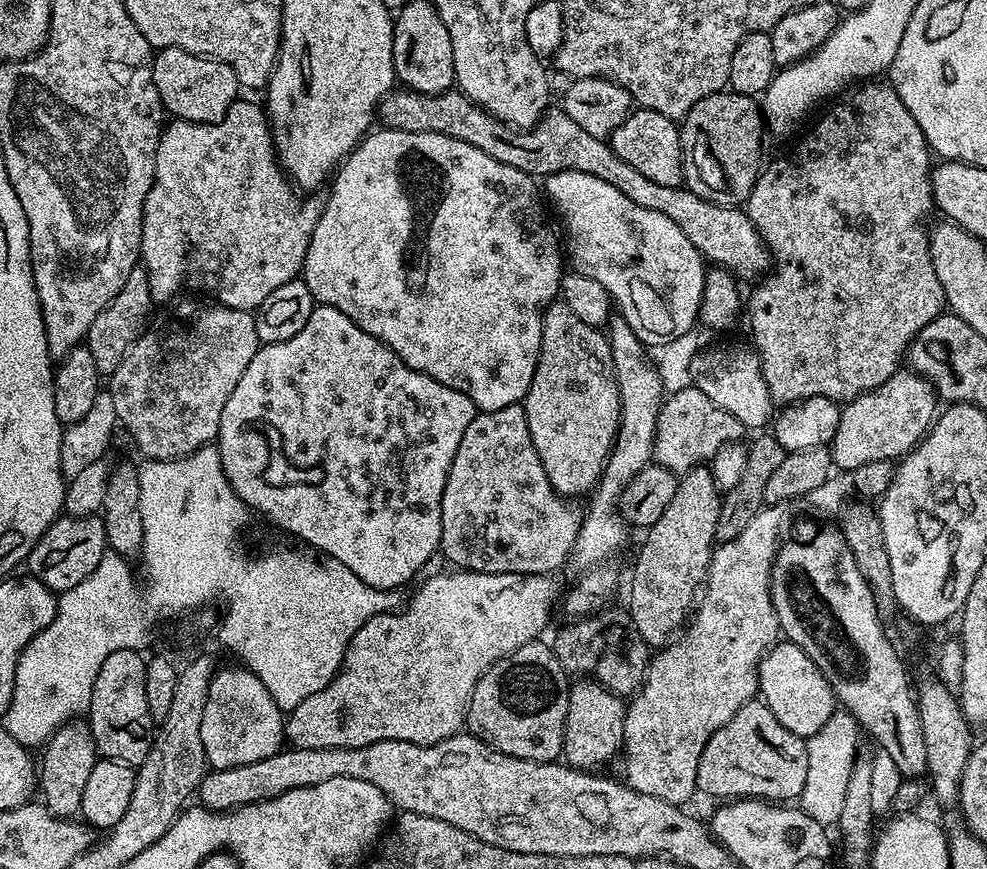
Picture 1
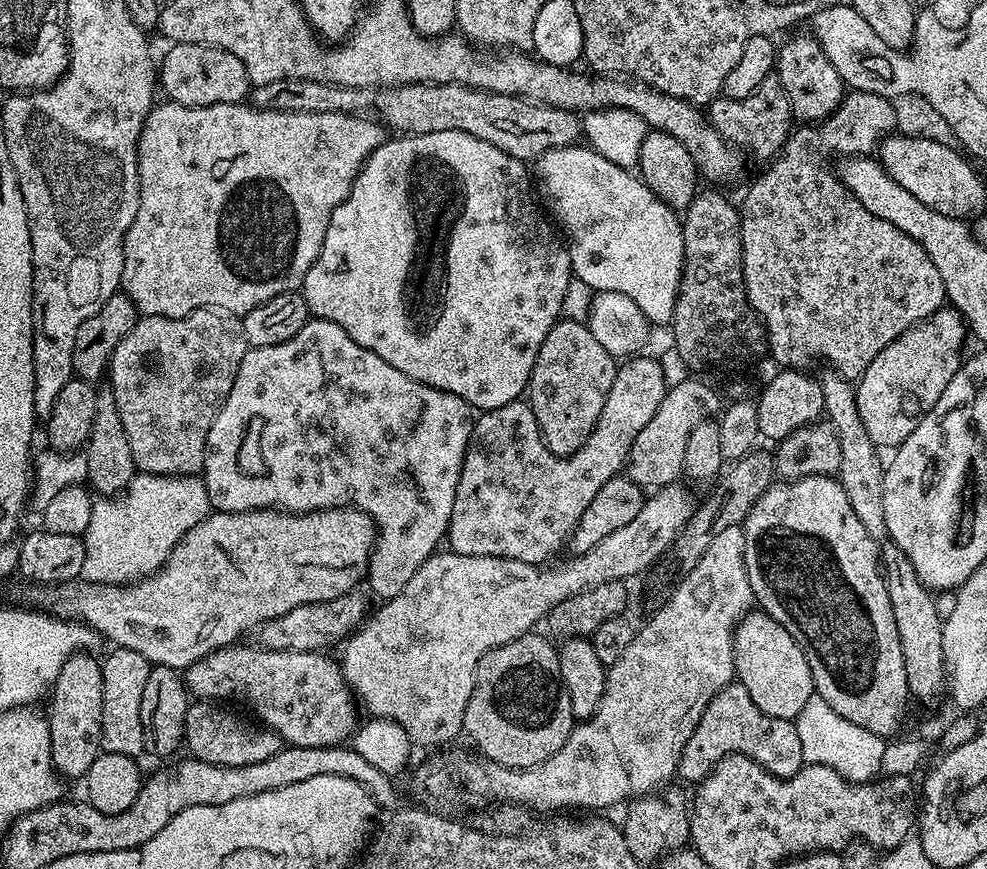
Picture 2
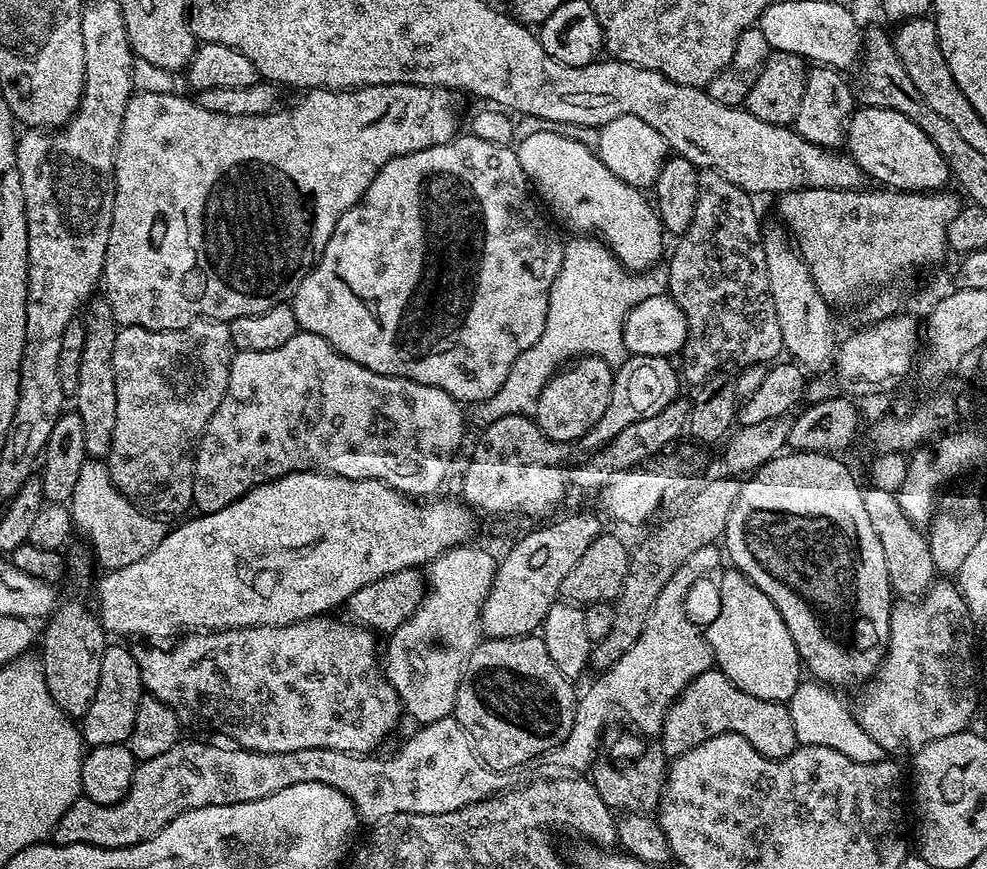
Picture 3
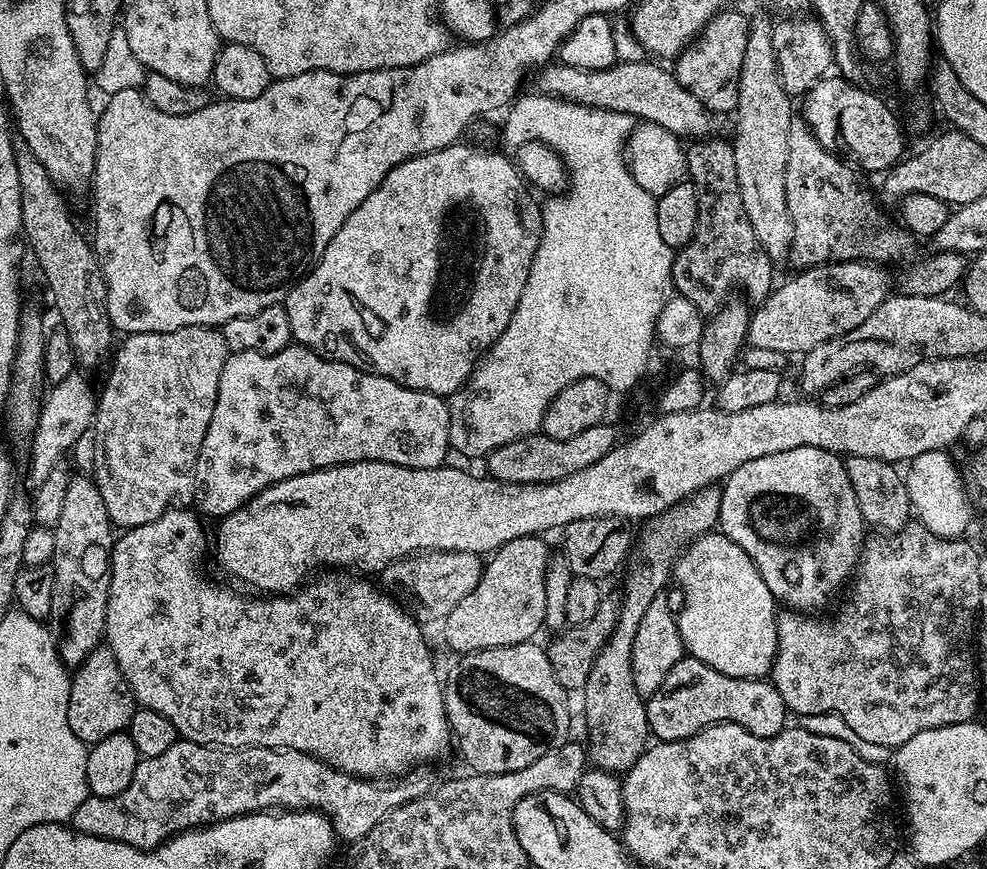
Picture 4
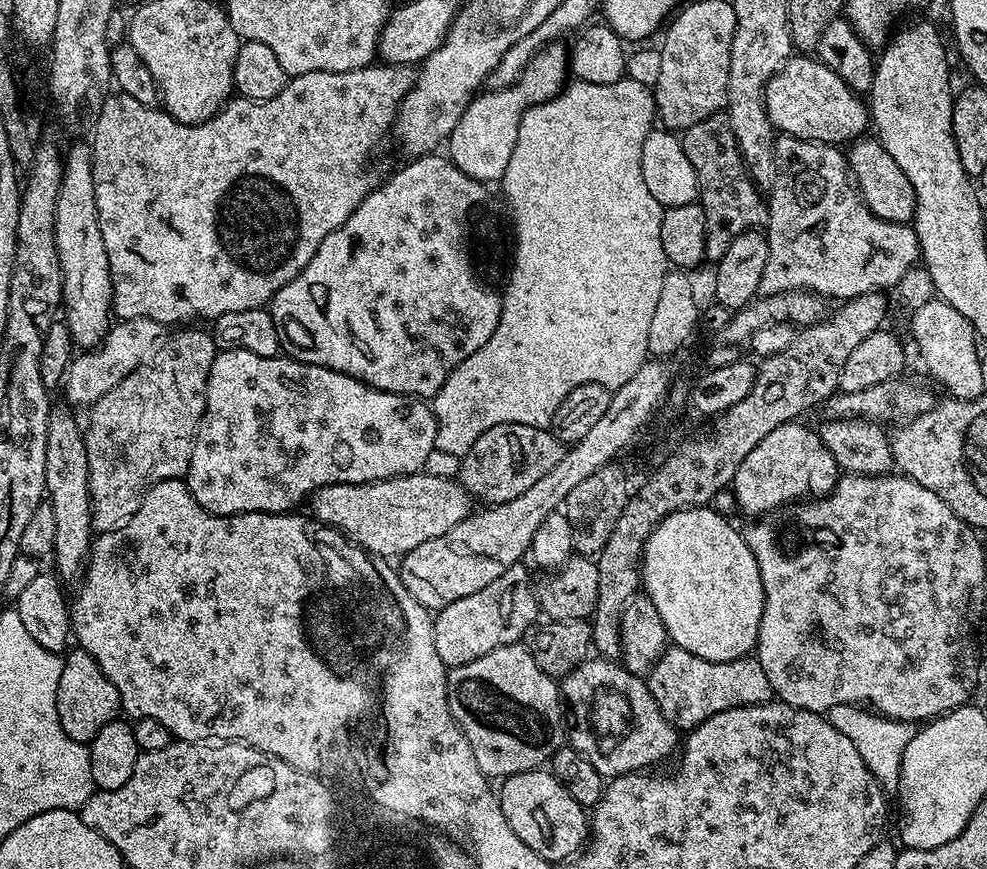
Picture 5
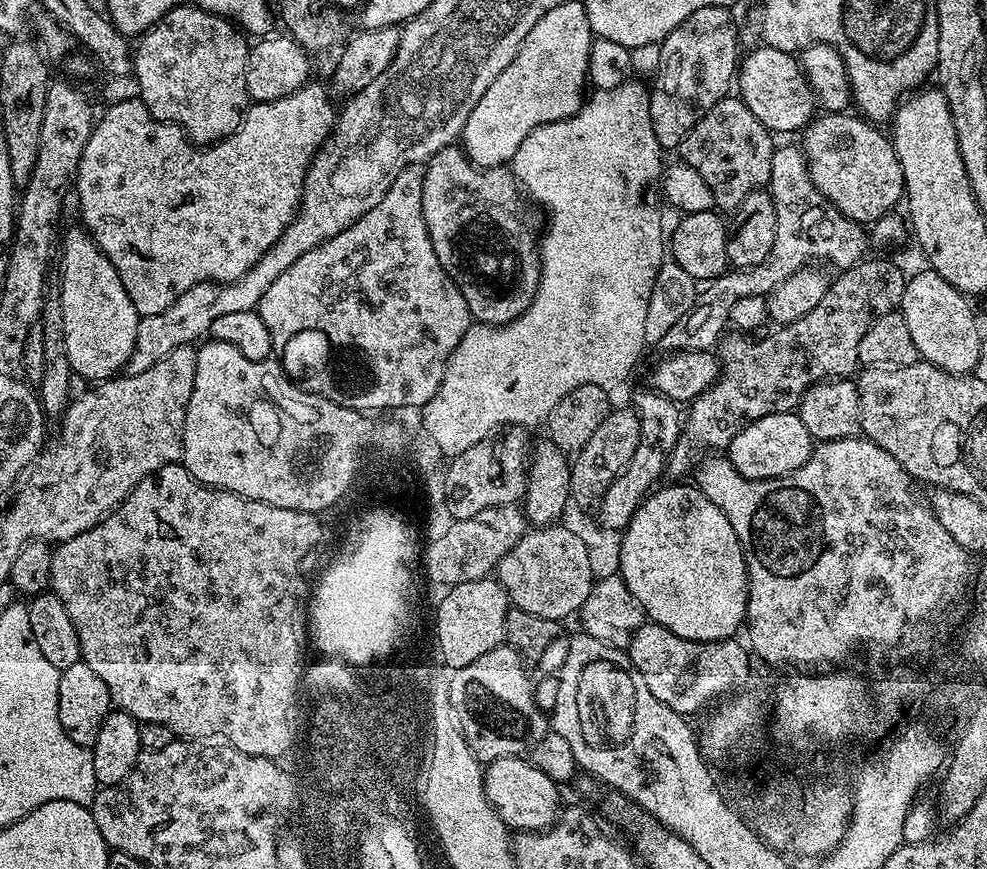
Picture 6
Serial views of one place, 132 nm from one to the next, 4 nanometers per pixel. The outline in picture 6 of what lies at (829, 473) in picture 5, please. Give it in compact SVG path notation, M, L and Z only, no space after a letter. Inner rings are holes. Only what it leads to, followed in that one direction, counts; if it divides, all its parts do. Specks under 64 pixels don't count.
M795 411L779 412L778 414L766 414L766 418L758 418L754 422L747 424L730 442L730 446L726 449L726 455L728 461L738 470L738 474L742 474L747 480L767 482L801 468L812 456L813 447L813 438L806 430L806 426L802 422L800 415Z

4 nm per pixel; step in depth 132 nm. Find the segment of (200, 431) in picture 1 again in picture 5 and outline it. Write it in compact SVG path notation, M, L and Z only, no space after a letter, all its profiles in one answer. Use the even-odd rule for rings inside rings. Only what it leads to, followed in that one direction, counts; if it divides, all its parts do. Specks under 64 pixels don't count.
M188 326L177 336L169 335L151 353L150 362L145 362L136 368L126 378L122 378L122 382L118 382L118 386L114 386L114 390L110 390L110 394L102 394L102 398L98 398L96 404L91 405L88 416L88 424L84 428L84 441L86 442L86 458L88 459L88 477L90 478L90 494L92 495L92 526L97 533L112 532L119 528L121 524L125 524L130 517L140 508L140 503L144 501L144 495L150 491L158 482L163 480L179 480L185 475L190 466L190 454L194 450L194 442L196 435L200 429L200 423L204 417L204 407L206 406L206 386L210 378L210 366L214 362L217 354L216 343L212 340L211 331L204 330L199 332L198 329L192 328L196 326Z

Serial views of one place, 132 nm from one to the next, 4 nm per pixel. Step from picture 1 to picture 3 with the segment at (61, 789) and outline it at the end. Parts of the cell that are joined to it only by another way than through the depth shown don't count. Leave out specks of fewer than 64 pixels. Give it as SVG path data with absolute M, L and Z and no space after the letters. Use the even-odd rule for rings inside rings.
M61 603L56 611L47 617L43 625L44 637L41 640L39 637L38 640L38 648L40 644L38 659L42 662L42 670L46 674L46 686L54 702L58 702L60 709L73 718L82 718L86 714L94 698L94 690L98 690L98 678L102 674L102 654L106 647L106 633L104 627L100 625L99 615L89 605L88 608L84 604Z

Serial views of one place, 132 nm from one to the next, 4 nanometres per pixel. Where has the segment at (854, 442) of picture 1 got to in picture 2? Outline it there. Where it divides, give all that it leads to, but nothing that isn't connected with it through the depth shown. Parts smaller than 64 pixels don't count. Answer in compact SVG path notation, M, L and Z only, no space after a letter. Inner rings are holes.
M939 308L933 316L890 342L890 346L866 366L854 387L862 426L866 426L866 434L870 434L877 449L899 448L903 440L914 434L914 426L922 422L934 402L942 398L942 390L950 386L950 378L954 378L962 363L960 351L964 348L964 332L966 336L964 318L955 308Z

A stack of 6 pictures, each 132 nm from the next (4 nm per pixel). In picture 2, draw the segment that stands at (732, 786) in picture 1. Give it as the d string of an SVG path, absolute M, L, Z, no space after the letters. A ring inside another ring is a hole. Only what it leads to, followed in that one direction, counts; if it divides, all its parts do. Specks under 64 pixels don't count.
M739 682L728 684L706 706L694 734L690 734L690 738L686 738L686 746L682 746L676 776L689 780L689 785L695 786L712 773L712 768L718 761L736 752L749 756L755 764L760 764L770 774L781 778L798 774L798 770L805 765L802 758L802 742L798 738L795 723L774 718L758 710L746 686Z

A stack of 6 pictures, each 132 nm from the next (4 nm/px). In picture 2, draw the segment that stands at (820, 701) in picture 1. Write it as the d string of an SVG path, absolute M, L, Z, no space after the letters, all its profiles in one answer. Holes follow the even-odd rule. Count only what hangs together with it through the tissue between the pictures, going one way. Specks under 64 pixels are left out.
M753 610L736 625L734 642L735 679L754 698L754 706L774 718L795 721L796 715L810 702L814 694L812 671L806 662L806 654L790 638L786 626L774 622L774 618L763 610Z

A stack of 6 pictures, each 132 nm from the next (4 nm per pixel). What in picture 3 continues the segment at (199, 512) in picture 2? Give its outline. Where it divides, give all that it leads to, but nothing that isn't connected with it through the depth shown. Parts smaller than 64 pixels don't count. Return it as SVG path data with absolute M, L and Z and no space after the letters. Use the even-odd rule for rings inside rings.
M89 458L82 462L70 507L75 527L84 531L95 563L99 567L101 564L104 570L130 566L130 562L146 558L146 554L150 554L150 550L162 542L166 531L166 524L160 521L163 519L149 514L119 492L110 478L107 463L100 458Z

